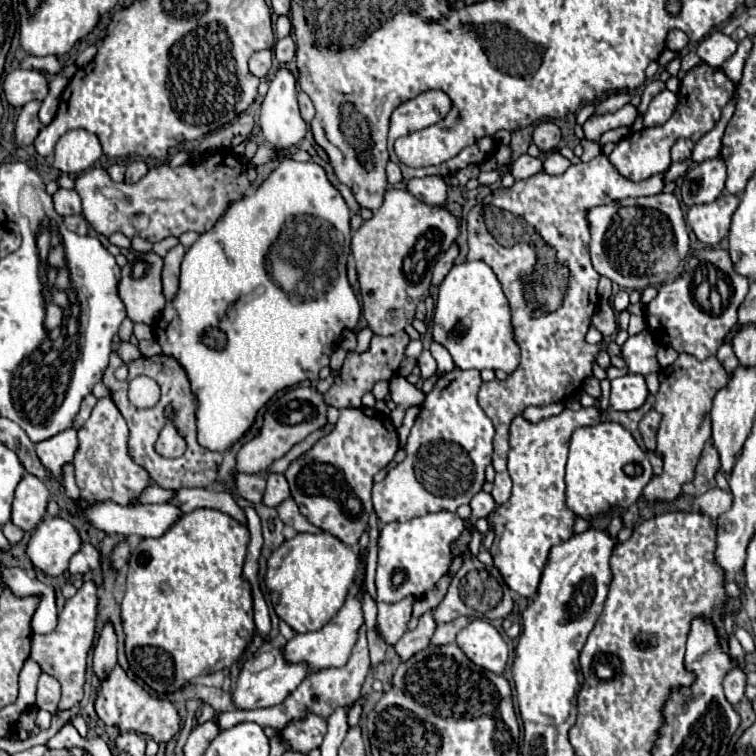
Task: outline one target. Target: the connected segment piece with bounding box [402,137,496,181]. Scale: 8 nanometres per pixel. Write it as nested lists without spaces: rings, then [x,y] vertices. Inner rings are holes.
[[[484,137],[480,141],[476,141],[470,149],[464,149],[464,153],[460,153],[458,157],[450,159],[448,163],[444,165],[438,165],[438,167],[424,167],[424,169],[412,169],[408,165],[404,165],[402,173],[404,173],[404,181],[412,179],[412,177],[424,177],[424,175],[452,175],[468,165],[480,165],[486,157],[490,157],[490,153],[496,149],[496,141],[492,137]]]

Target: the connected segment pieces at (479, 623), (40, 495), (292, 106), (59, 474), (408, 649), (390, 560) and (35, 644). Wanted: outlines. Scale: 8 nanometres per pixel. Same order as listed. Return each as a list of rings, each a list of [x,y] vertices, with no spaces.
[[[486,619],[470,621],[470,625],[458,633],[456,643],[476,665],[492,673],[504,671],[508,661],[508,645],[498,629]]]
[[[26,473],[16,487],[12,503],[12,523],[22,531],[34,531],[36,525],[46,515],[48,487],[42,479]]]
[[[280,67],[276,71],[276,75],[270,81],[270,89],[262,101],[262,109],[260,109],[260,129],[266,137],[268,143],[280,147],[280,149],[288,149],[292,145],[296,145],[298,141],[304,139],[306,135],[306,123],[300,117],[298,111],[298,101],[296,101],[296,77],[288,67]]]
[[[66,429],[58,433],[56,437],[36,443],[36,453],[42,465],[56,477],[56,481],[64,483],[64,465],[72,463],[72,457],[76,455],[76,429]]]
[[[428,611],[426,615],[420,617],[418,627],[414,631],[406,631],[404,637],[394,645],[400,661],[406,661],[408,657],[412,657],[418,651],[426,649],[430,645],[430,639],[434,635],[434,629],[436,629],[436,623],[432,619],[432,611]]]
[[[450,511],[428,513],[404,523],[386,523],[378,537],[376,595],[378,601],[396,603],[404,597],[420,599],[450,569],[452,545],[464,531],[464,521]]]
[[[86,581],[72,599],[66,599],[60,615],[58,625],[52,633],[34,635],[32,637],[32,653],[30,657],[40,665],[40,669],[58,679],[62,685],[62,699],[58,703],[58,711],[72,709],[82,699],[84,675],[86,675],[86,659],[92,647],[94,629],[96,629],[96,587],[92,581]]]

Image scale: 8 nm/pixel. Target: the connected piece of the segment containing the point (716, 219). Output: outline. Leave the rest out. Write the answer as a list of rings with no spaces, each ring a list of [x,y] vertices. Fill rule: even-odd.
[[[722,193],[716,201],[706,205],[694,205],[688,211],[688,223],[692,231],[696,233],[698,241],[716,245],[728,235],[732,213],[736,211],[736,205],[740,199],[732,193]]]

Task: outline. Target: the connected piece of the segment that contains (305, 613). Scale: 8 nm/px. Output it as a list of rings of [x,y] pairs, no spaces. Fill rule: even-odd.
[[[298,533],[294,539],[284,541],[270,555],[264,579],[274,611],[296,633],[322,629],[342,607],[354,583],[358,561],[358,553],[330,533]]]

